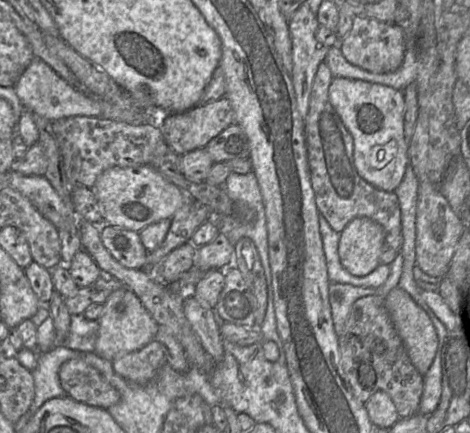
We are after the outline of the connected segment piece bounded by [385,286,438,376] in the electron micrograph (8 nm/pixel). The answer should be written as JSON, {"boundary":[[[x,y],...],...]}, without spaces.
{"boundary":[[[396,286],[385,297],[395,329],[417,371],[424,376],[437,349],[437,332],[428,314],[404,289]]]}

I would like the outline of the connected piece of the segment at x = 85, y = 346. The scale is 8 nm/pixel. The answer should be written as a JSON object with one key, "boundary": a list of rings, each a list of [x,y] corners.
{"boundary":[[[74,314],[71,316],[69,332],[62,340],[61,346],[71,350],[93,353],[99,327],[97,320],[89,320],[84,314]]]}

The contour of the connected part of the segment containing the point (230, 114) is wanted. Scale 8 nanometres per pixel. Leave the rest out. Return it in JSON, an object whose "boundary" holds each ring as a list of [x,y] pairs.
{"boundary":[[[221,97],[182,113],[167,114],[158,122],[169,148],[177,155],[182,156],[185,153],[204,148],[214,137],[235,122],[235,116],[229,100]]]}

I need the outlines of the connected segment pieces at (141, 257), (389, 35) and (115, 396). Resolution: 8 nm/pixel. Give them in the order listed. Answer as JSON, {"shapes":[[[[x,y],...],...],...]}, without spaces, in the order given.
{"shapes":[[[[103,224],[100,228],[104,246],[119,263],[131,269],[144,269],[148,250],[143,245],[139,232],[110,224]]],[[[354,16],[348,34],[339,41],[345,58],[364,70],[373,73],[388,73],[397,70],[405,53],[405,29],[396,23],[388,23],[367,16]]],[[[81,358],[63,363],[59,380],[68,397],[89,406],[109,409],[121,399],[119,391]]]]}

